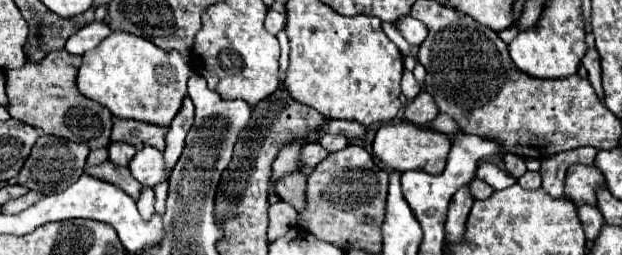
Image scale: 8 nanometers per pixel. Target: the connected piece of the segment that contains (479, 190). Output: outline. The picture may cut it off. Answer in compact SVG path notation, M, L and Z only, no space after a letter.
M475 178L475 180L471 182L471 194L473 194L473 198L477 198L477 200L485 200L485 198L489 198L493 192L495 192L495 190L493 190L487 182L483 182L483 180L479 180L479 178Z

